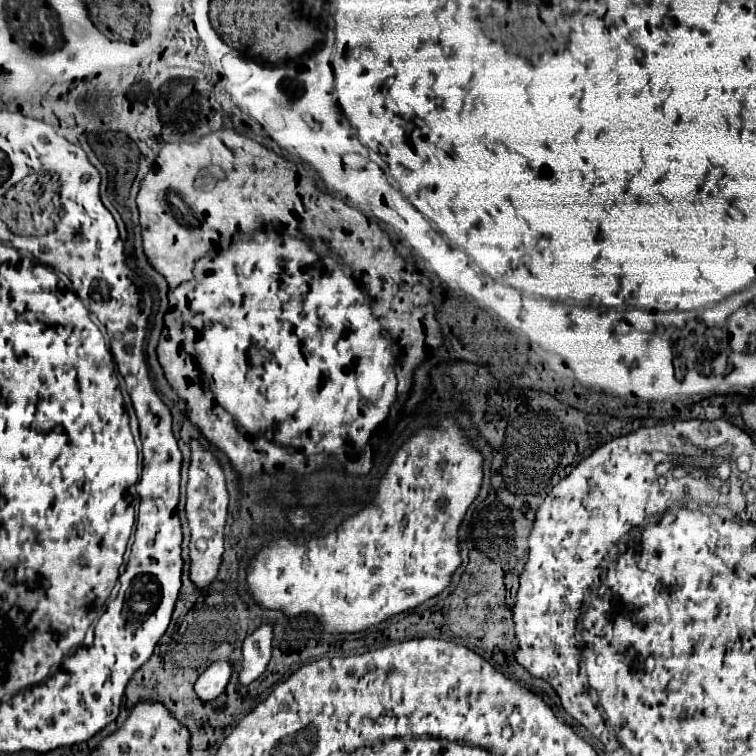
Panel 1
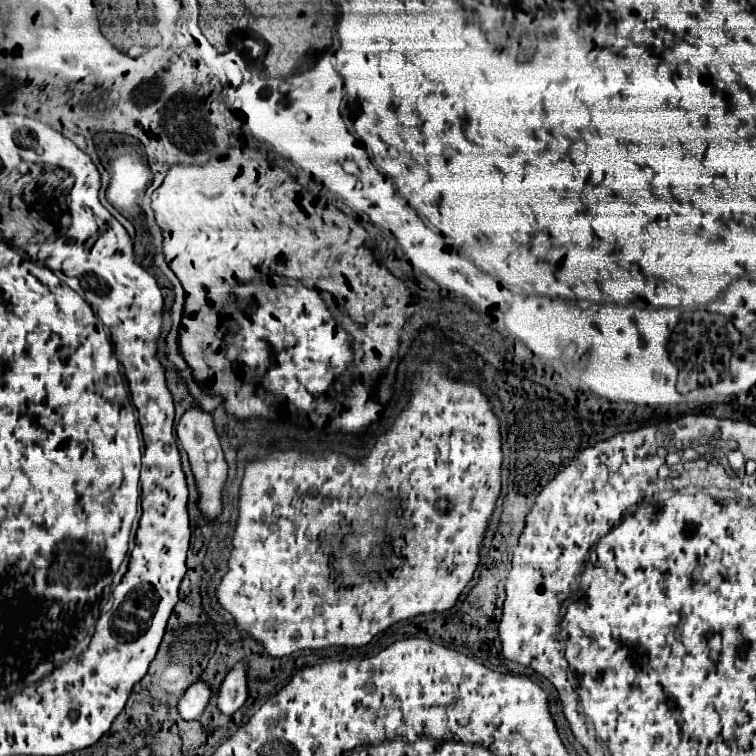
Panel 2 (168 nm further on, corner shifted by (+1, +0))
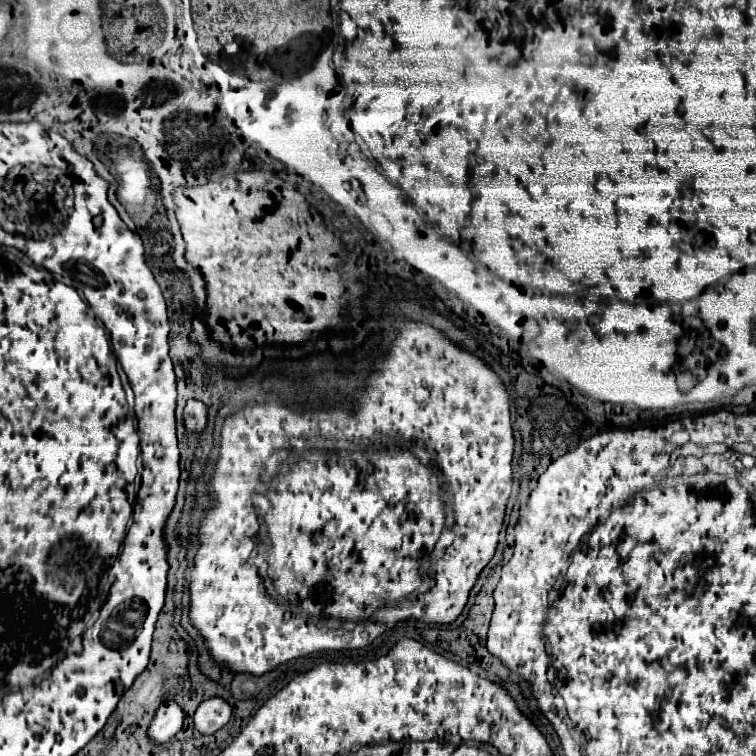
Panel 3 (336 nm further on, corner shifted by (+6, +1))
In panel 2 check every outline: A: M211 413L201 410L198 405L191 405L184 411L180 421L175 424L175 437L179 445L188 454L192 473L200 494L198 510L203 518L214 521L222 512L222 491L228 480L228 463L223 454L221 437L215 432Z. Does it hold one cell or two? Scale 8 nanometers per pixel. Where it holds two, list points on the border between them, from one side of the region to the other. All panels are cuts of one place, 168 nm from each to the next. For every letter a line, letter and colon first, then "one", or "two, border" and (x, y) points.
A: one

